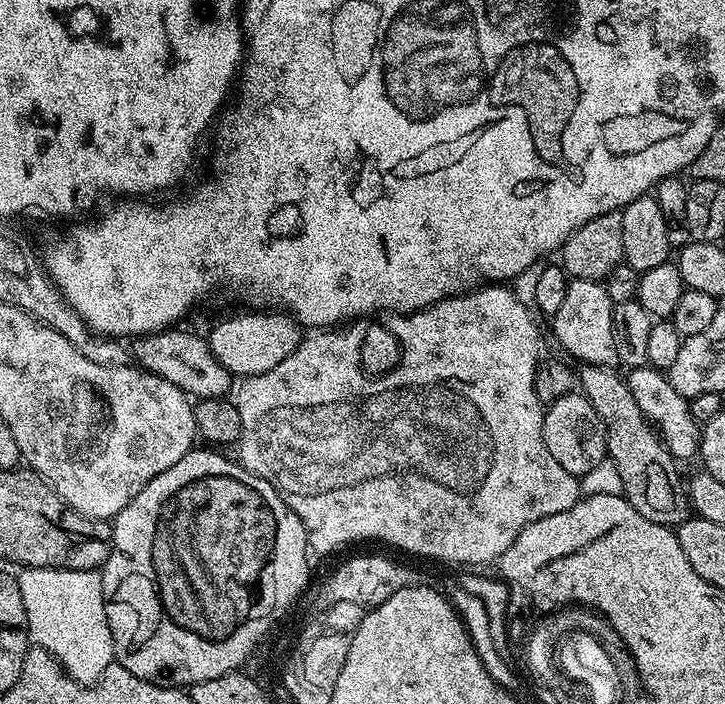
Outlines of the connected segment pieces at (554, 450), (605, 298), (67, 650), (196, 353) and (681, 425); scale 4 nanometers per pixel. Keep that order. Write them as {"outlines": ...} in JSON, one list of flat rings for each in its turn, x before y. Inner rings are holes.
{"outlines":[[[574,390,545,407,542,434,546,450,550,450,554,462,578,478,584,478,587,472,592,472,600,463,605,463,608,455,608,431,604,429,598,410,594,410,592,403,579,391]],[[569,279,566,298,558,311,550,316,550,322,557,342,569,352,567,355,573,361,580,360,583,365,597,364,603,368,617,363,616,314,607,287,601,281]],[[25,568,19,573,18,579,28,615,29,641,56,657,72,680,85,686,95,684,114,662,100,572,69,568]],[[183,327,165,328,163,332,150,332,147,336,137,336,131,341,130,352,135,363,146,372,174,382,189,397,205,400,215,396,224,398,233,391,234,377,212,356,203,335,195,336,192,332,183,332]],[[645,366,633,368,627,373,628,389,634,394,634,402,638,402,638,410,642,410,644,419,656,429,660,441,677,462,695,461,700,455,701,421,696,421,692,413,689,397,678,394,661,369]]]}

